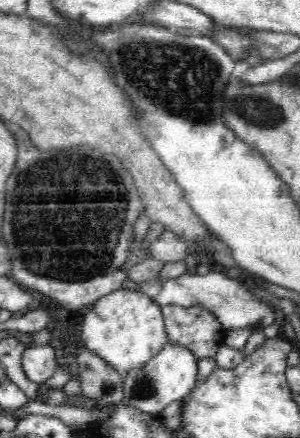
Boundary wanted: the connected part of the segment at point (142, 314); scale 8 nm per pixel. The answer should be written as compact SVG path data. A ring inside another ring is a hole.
M136 287L114 289L102 295L84 316L79 336L85 348L125 374L143 367L169 340L161 306Z

